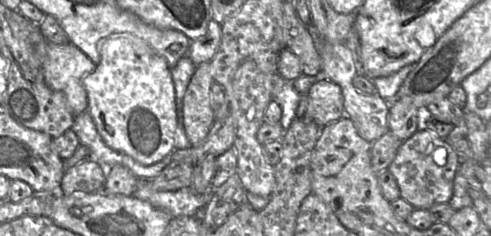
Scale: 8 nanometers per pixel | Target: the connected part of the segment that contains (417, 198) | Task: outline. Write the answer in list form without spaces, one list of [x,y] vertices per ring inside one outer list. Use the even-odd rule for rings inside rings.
[[[423,126],[400,146],[389,171],[400,189],[400,198],[414,209],[429,210],[437,204],[449,203],[454,188],[454,178],[459,172],[461,156],[449,143]]]

